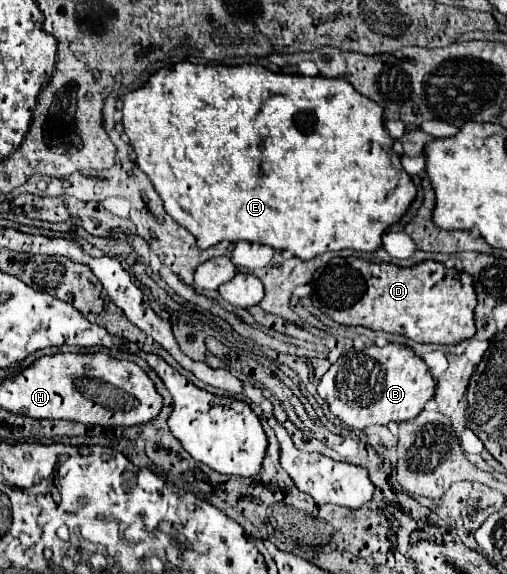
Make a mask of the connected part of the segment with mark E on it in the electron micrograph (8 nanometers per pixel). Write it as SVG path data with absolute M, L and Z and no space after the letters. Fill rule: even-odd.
M178 62L172 68L162 68L150 76L150 80L122 96L118 96L122 108L122 126L130 138L130 146L136 156L138 168L148 174L154 190L160 194L166 212L184 226L194 238L198 248L210 248L222 240L228 242L256 242L272 246L274 250L290 250L302 260L310 260L328 250L352 248L360 252L372 252L380 248L380 238L386 228L402 218L410 202L416 196L416 186L400 164L400 156L392 150L394 140L386 134L382 124L382 108L362 96L344 78L302 76L302 74L276 74L256 64L224 66L224 64L192 64Z

